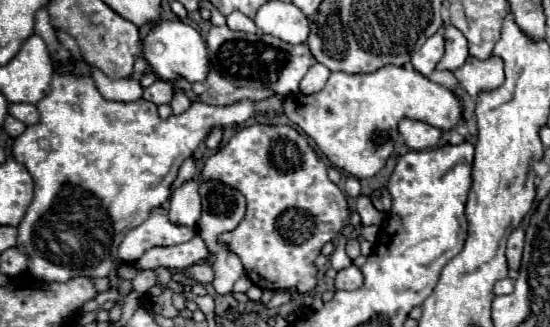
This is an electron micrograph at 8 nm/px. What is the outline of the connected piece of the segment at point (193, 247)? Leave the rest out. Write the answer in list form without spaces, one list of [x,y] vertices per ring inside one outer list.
[[[194,236],[192,240],[188,240],[184,244],[150,248],[136,262],[136,268],[138,270],[148,270],[148,268],[166,266],[170,270],[186,270],[192,264],[198,264],[200,260],[208,260],[208,248],[206,248],[206,244],[200,236]]]

